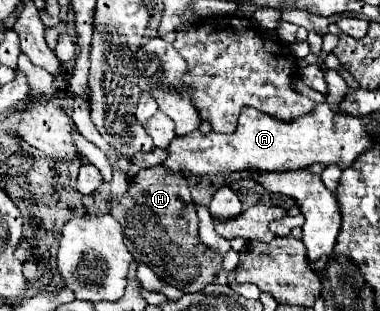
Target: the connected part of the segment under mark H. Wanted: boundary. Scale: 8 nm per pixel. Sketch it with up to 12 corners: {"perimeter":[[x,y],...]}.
{"perimeter":[[141,169],[109,199],[135,261],[195,293],[227,283],[195,239],[183,175]]}

